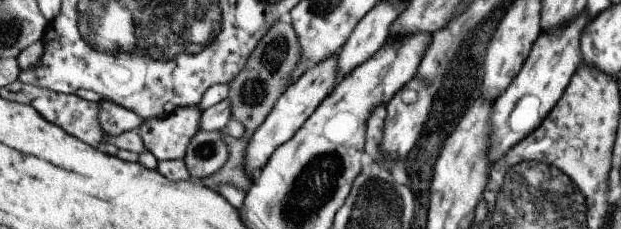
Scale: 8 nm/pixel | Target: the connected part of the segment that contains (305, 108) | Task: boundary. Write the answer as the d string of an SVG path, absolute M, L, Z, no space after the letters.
M338 53L320 61L320 64L307 69L289 87L288 91L280 97L273 111L265 120L265 123L250 138L246 155L246 170L251 176L257 169L260 171L268 164L272 155L281 145L291 140L305 124L308 119L317 111L317 108L324 103L325 99L333 93L336 85L340 83L338 76Z

